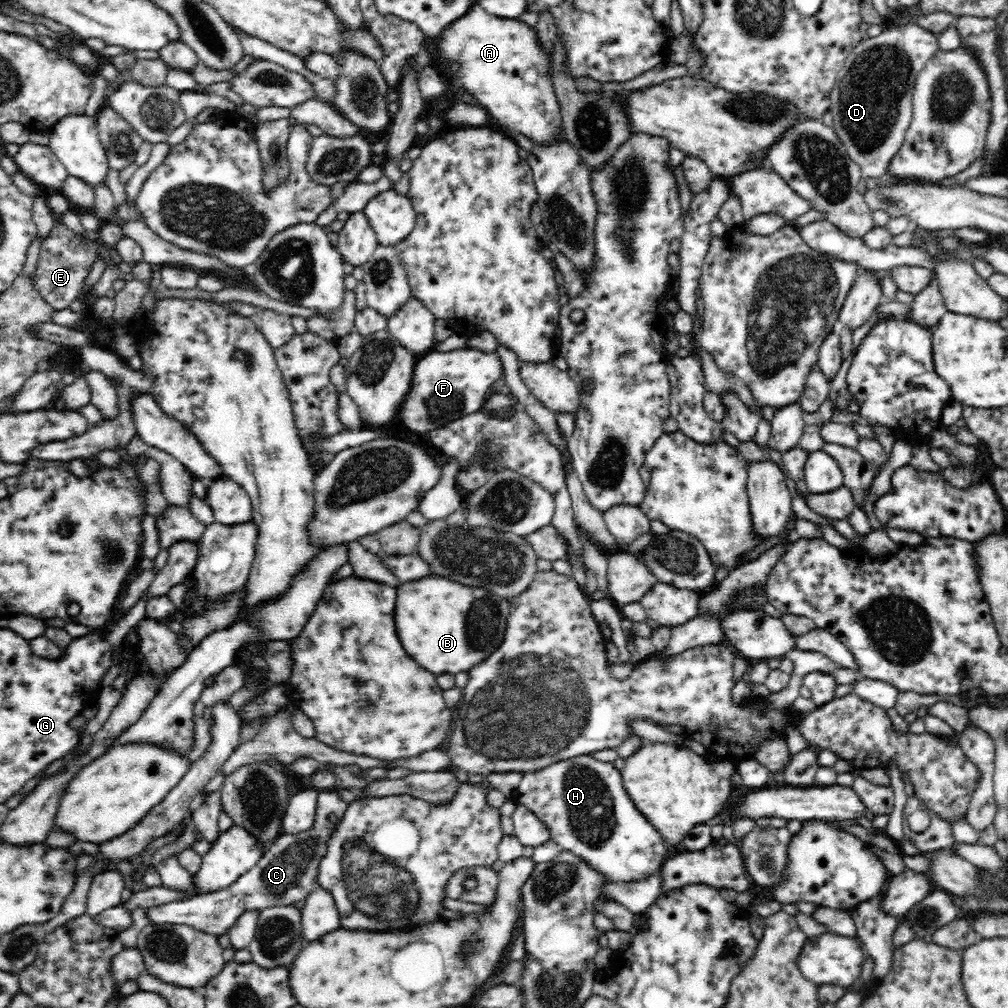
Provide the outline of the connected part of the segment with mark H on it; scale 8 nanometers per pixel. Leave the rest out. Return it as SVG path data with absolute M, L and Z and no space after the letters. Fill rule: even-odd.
M593 754L553 762L543 769L524 773L512 798L517 805L528 807L544 822L551 832L552 840L560 844L563 849L583 858L593 866L593 870L607 876L608 881L632 882L646 878L650 874L657 873L664 862L667 844L628 797L621 770L615 767L614 762L597 760Z

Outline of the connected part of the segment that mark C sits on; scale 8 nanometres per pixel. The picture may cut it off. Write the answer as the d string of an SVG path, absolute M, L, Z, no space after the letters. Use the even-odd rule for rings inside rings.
M319 790L316 814L312 828L298 834L282 833L272 846L265 848L260 860L248 871L236 878L230 886L208 894L194 895L183 901L155 906L148 909L154 924L187 924L197 930L223 935L246 910L263 911L267 908L294 905L305 898L317 886L319 864L328 852L328 841L343 819L348 804L333 790Z

